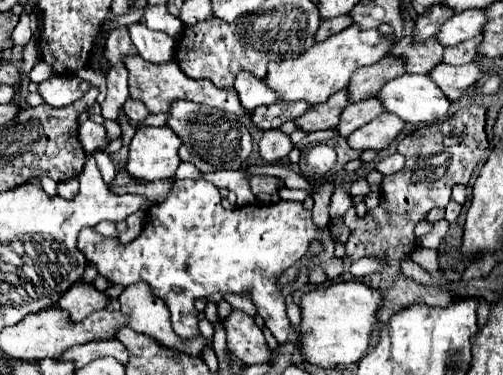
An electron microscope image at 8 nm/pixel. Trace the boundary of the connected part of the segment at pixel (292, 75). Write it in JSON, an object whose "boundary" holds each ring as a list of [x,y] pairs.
{"boundary":[[[347,27],[345,31],[333,35],[323,43],[315,43],[309,51],[305,51],[297,59],[269,63],[263,81],[279,95],[281,101],[307,101],[311,105],[325,103],[333,93],[347,87],[347,79],[355,69],[373,65],[379,59],[383,59],[383,55],[387,55],[387,47],[391,47],[391,41],[383,41],[377,29],[359,31],[357,27]]]}

